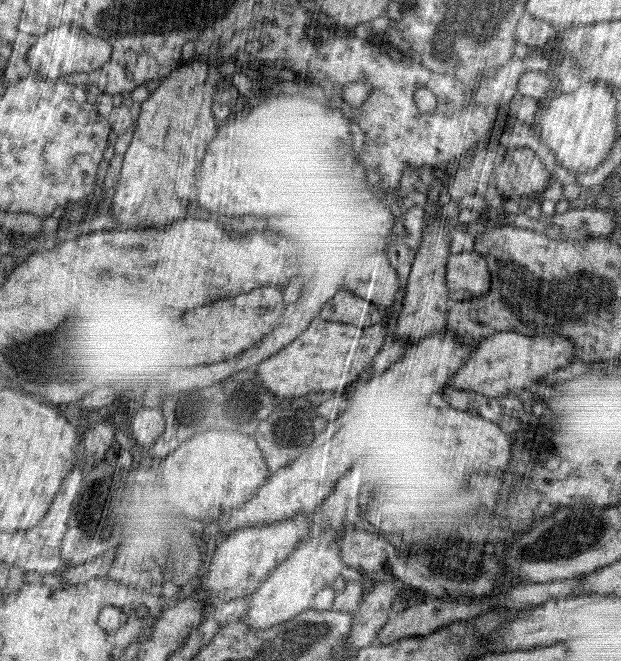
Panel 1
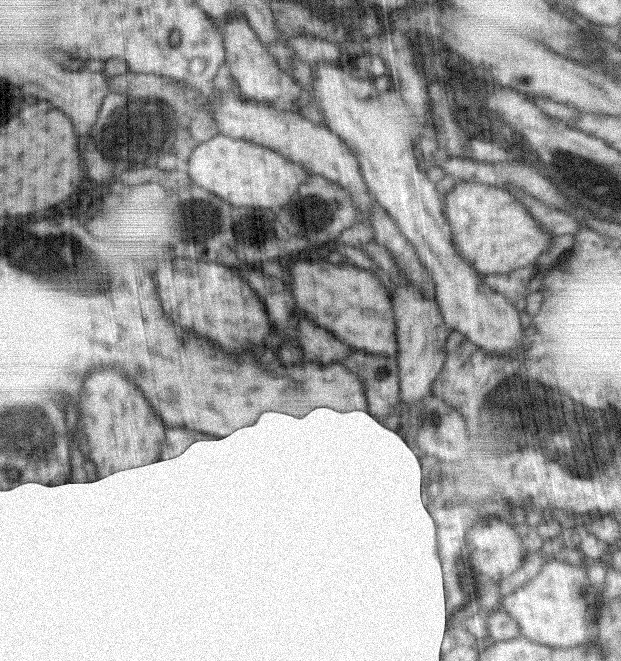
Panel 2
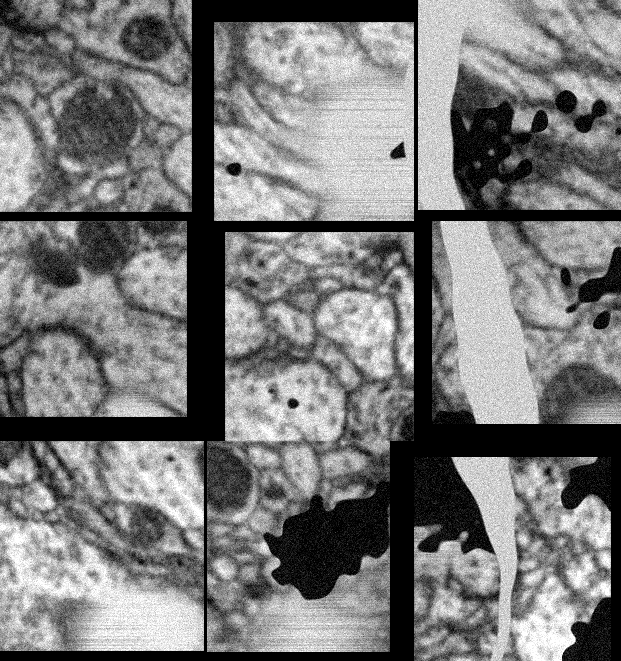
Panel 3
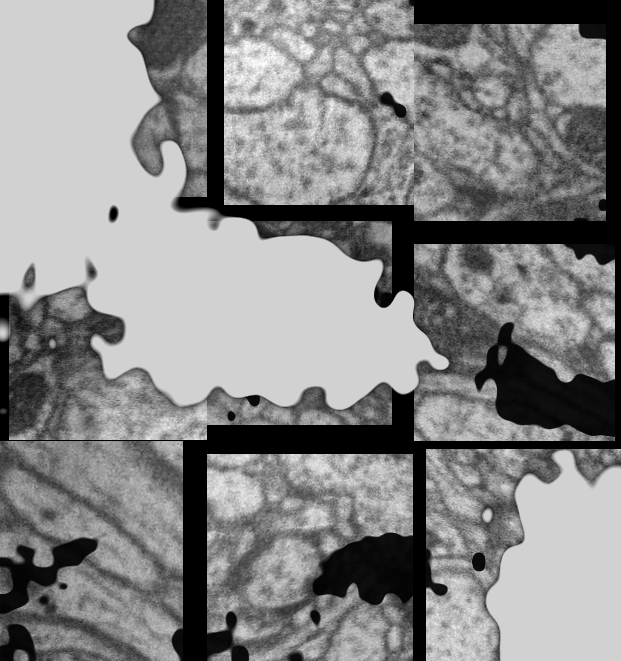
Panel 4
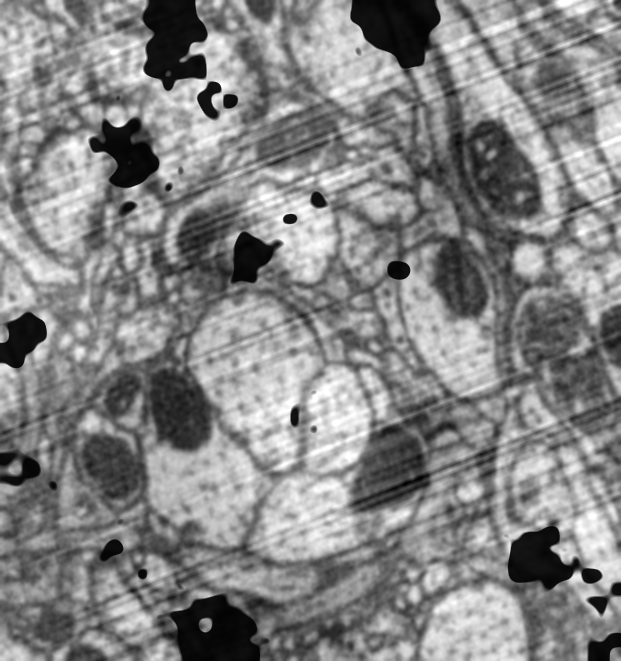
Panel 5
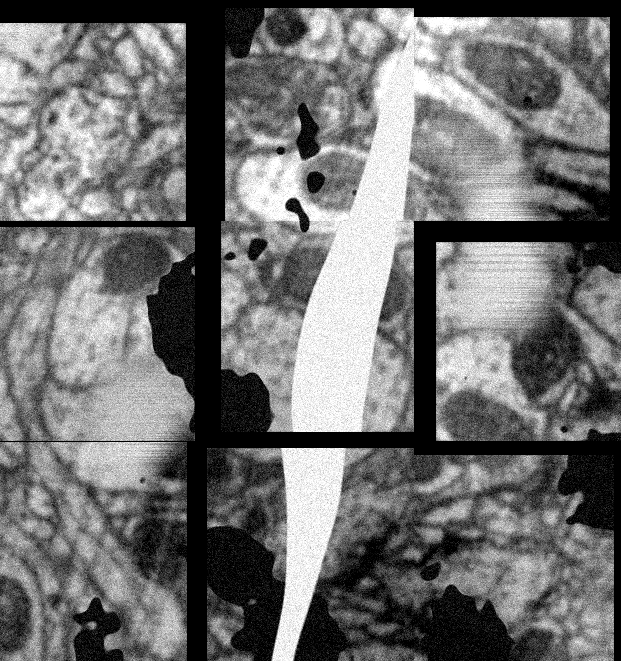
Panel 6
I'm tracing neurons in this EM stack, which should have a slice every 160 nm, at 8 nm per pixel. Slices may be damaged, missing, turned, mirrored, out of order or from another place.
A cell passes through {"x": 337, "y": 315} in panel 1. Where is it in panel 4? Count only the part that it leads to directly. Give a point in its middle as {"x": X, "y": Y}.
{"x": 300, "y": 48}

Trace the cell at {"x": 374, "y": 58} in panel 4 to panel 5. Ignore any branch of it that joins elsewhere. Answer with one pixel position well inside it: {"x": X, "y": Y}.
{"x": 296, "y": 234}

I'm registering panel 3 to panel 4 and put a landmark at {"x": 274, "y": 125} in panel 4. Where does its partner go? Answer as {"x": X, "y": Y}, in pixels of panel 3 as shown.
{"x": 238, "y": 373}

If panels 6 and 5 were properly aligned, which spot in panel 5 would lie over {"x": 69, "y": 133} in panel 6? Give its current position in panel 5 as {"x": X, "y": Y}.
{"x": 546, "y": 509}

